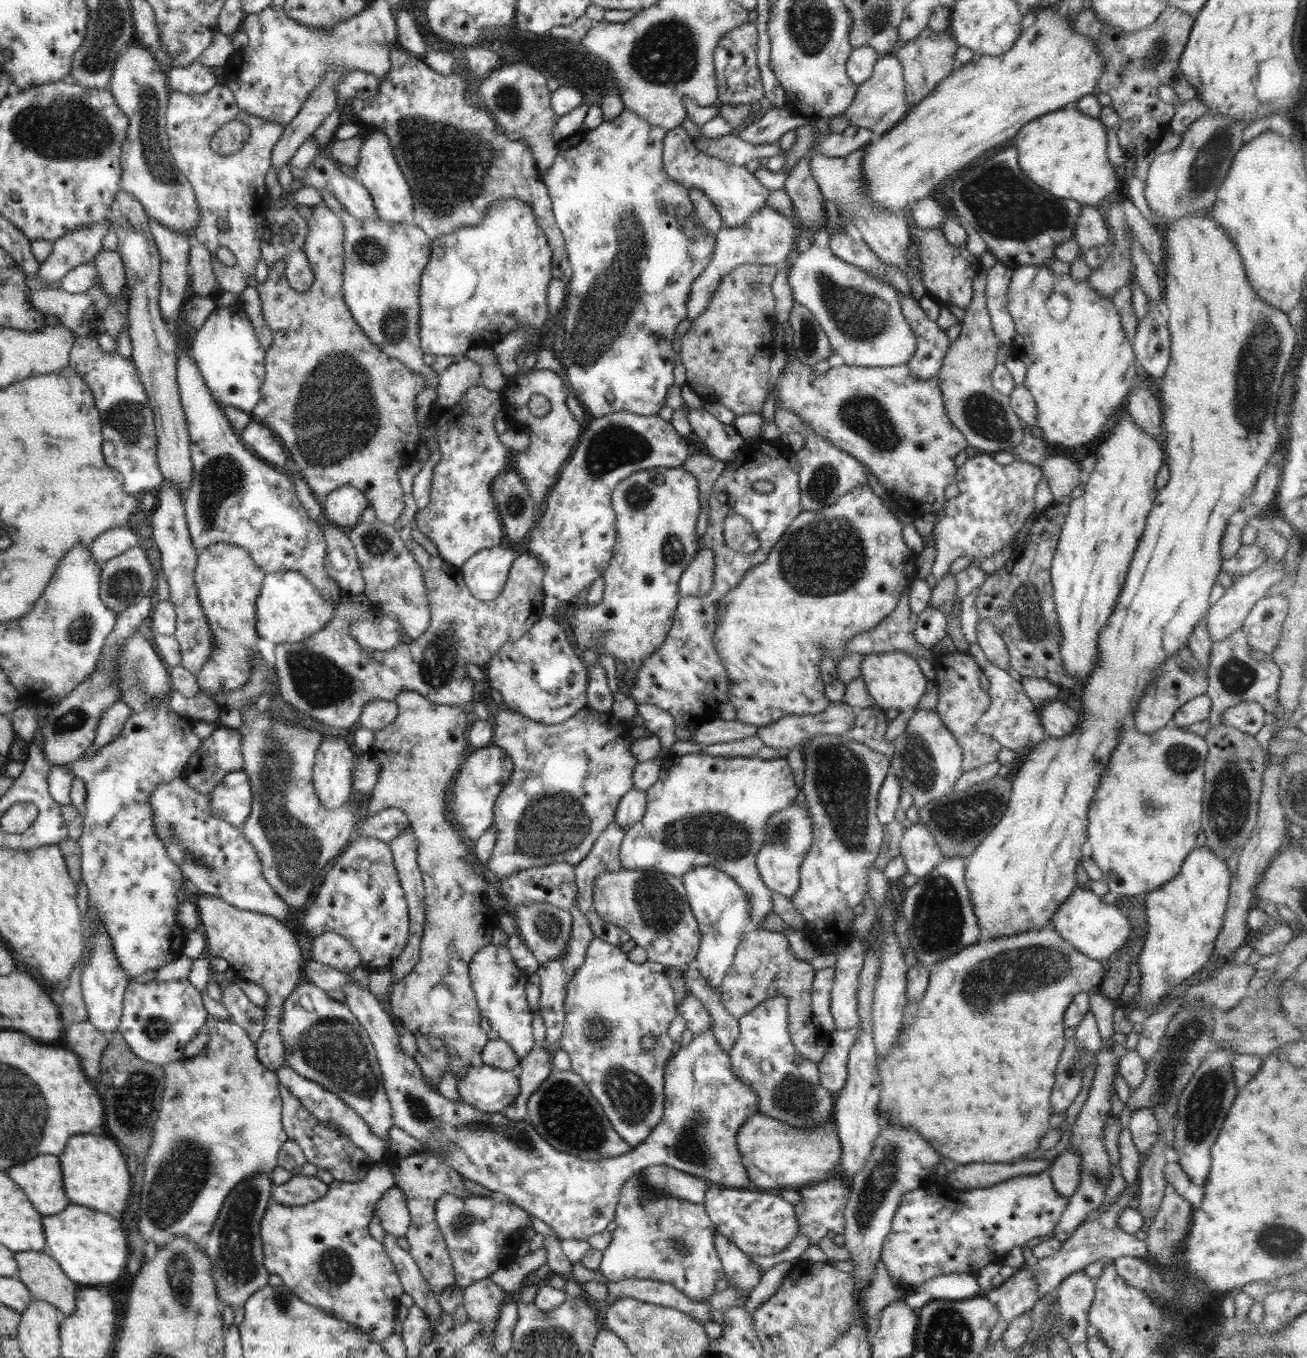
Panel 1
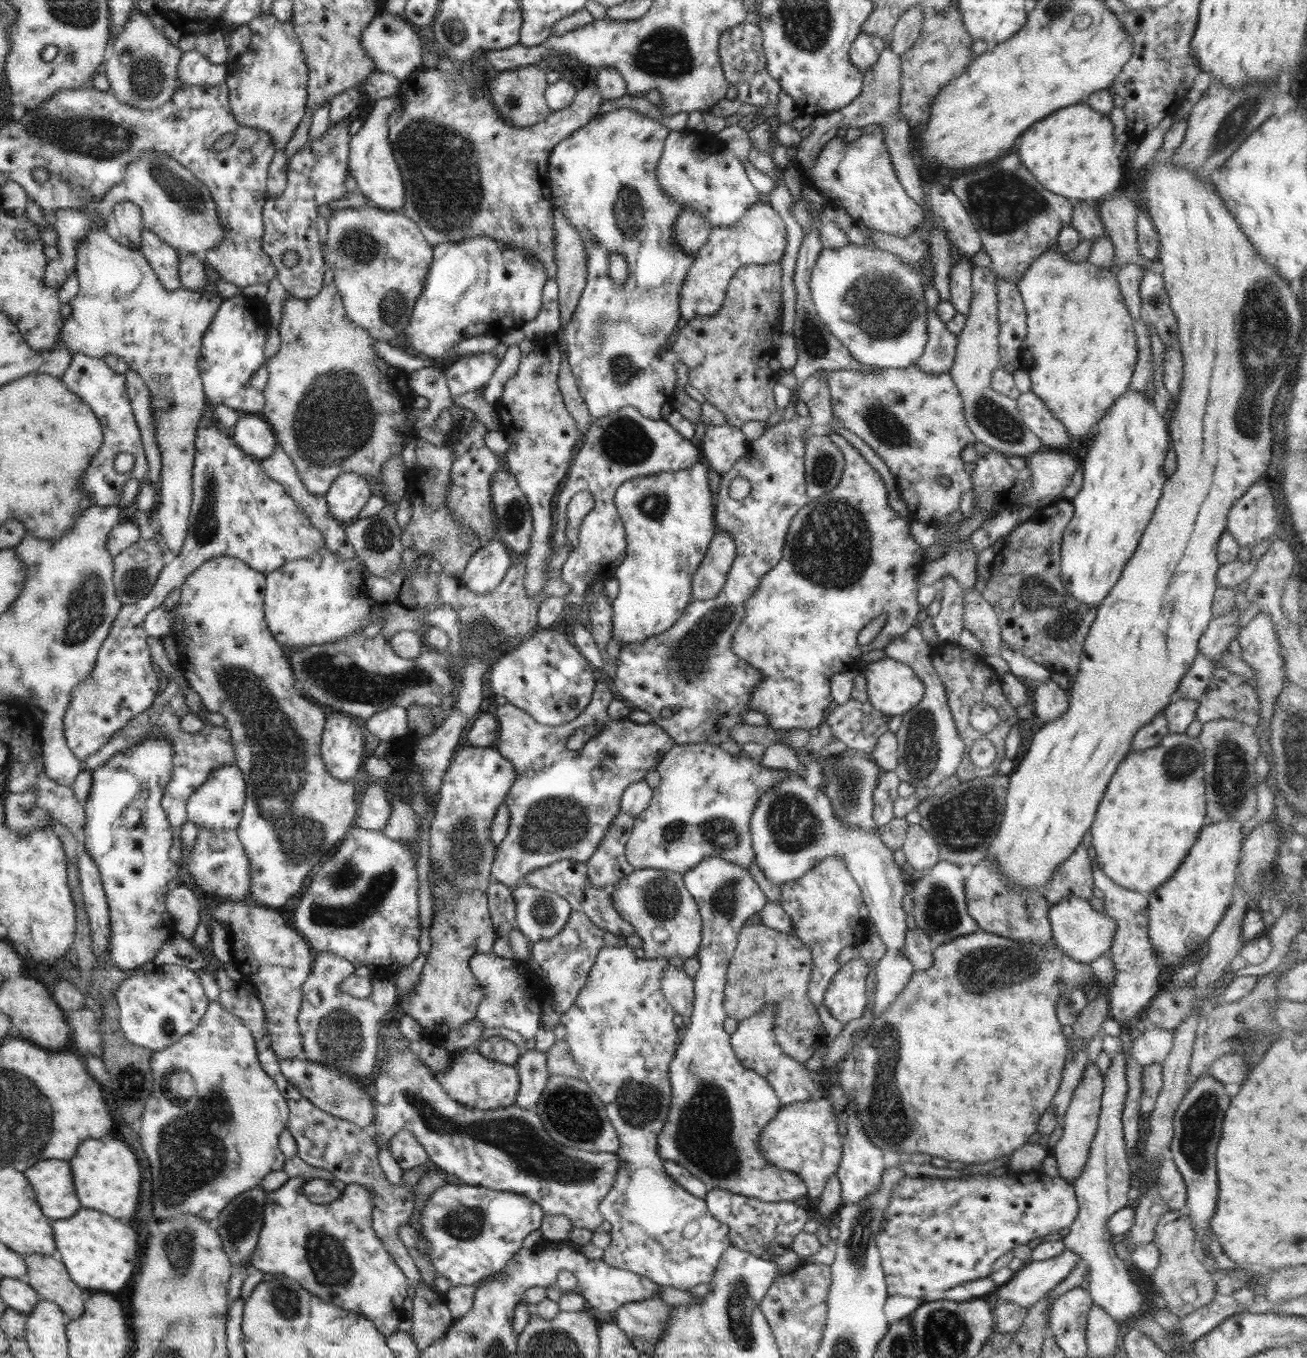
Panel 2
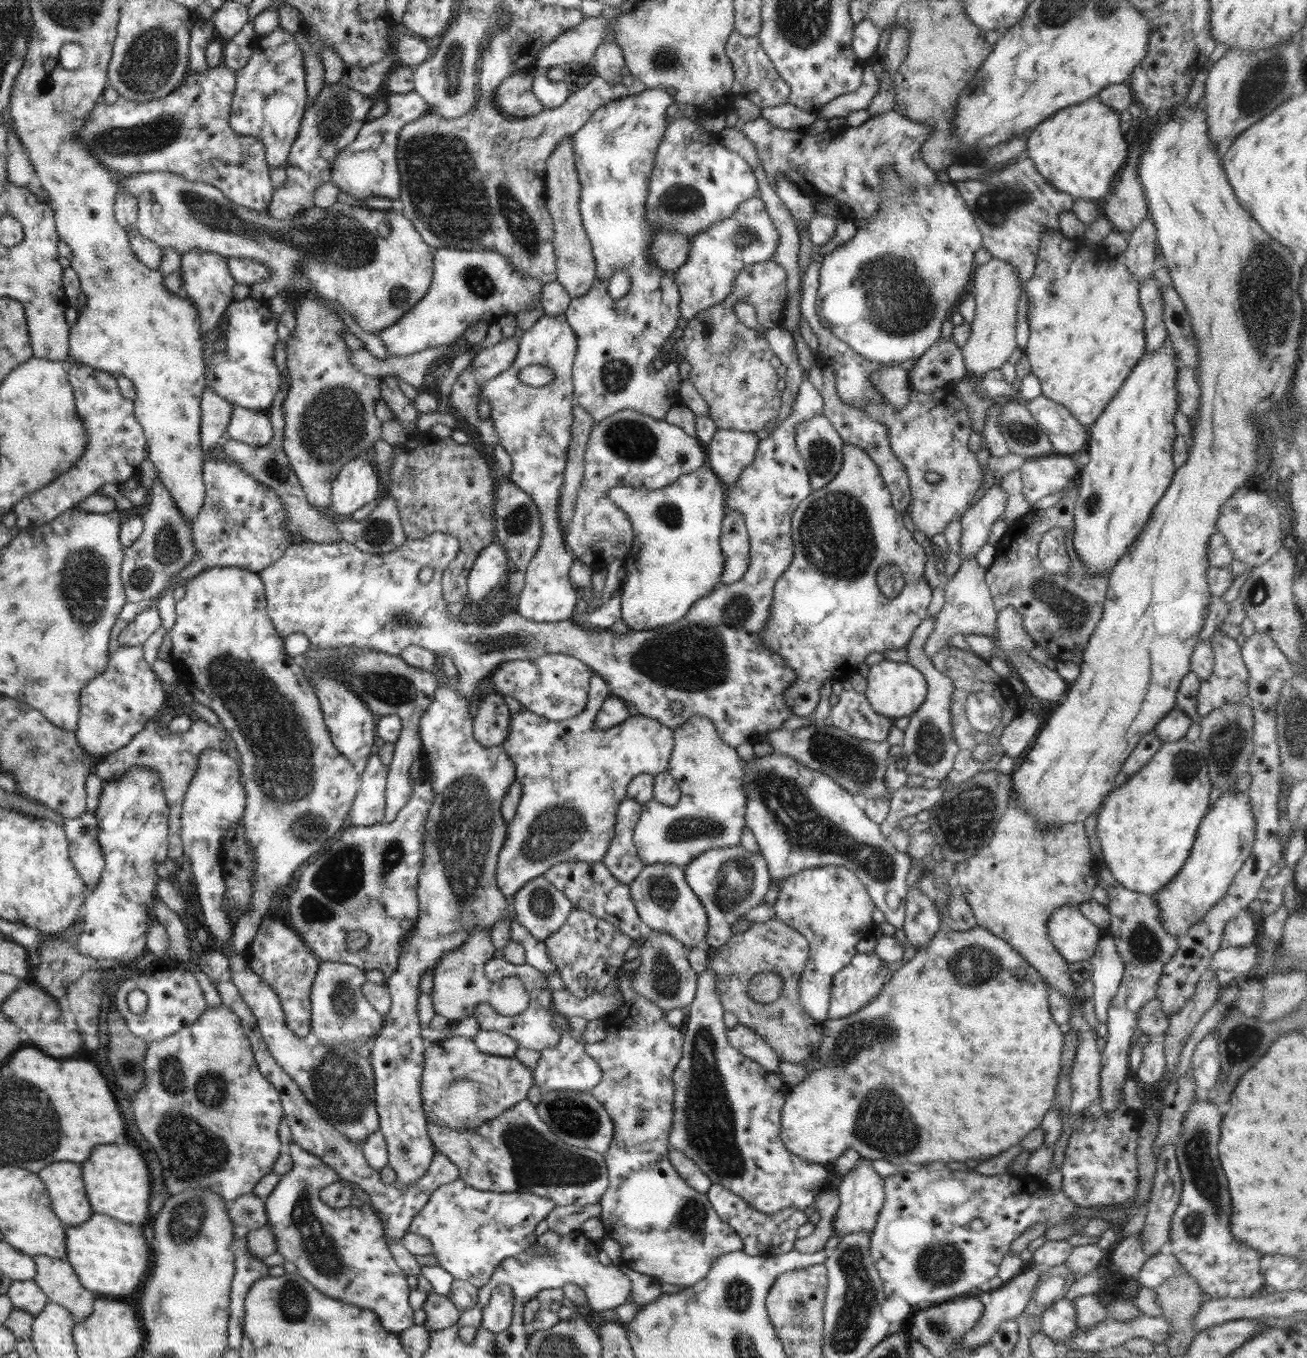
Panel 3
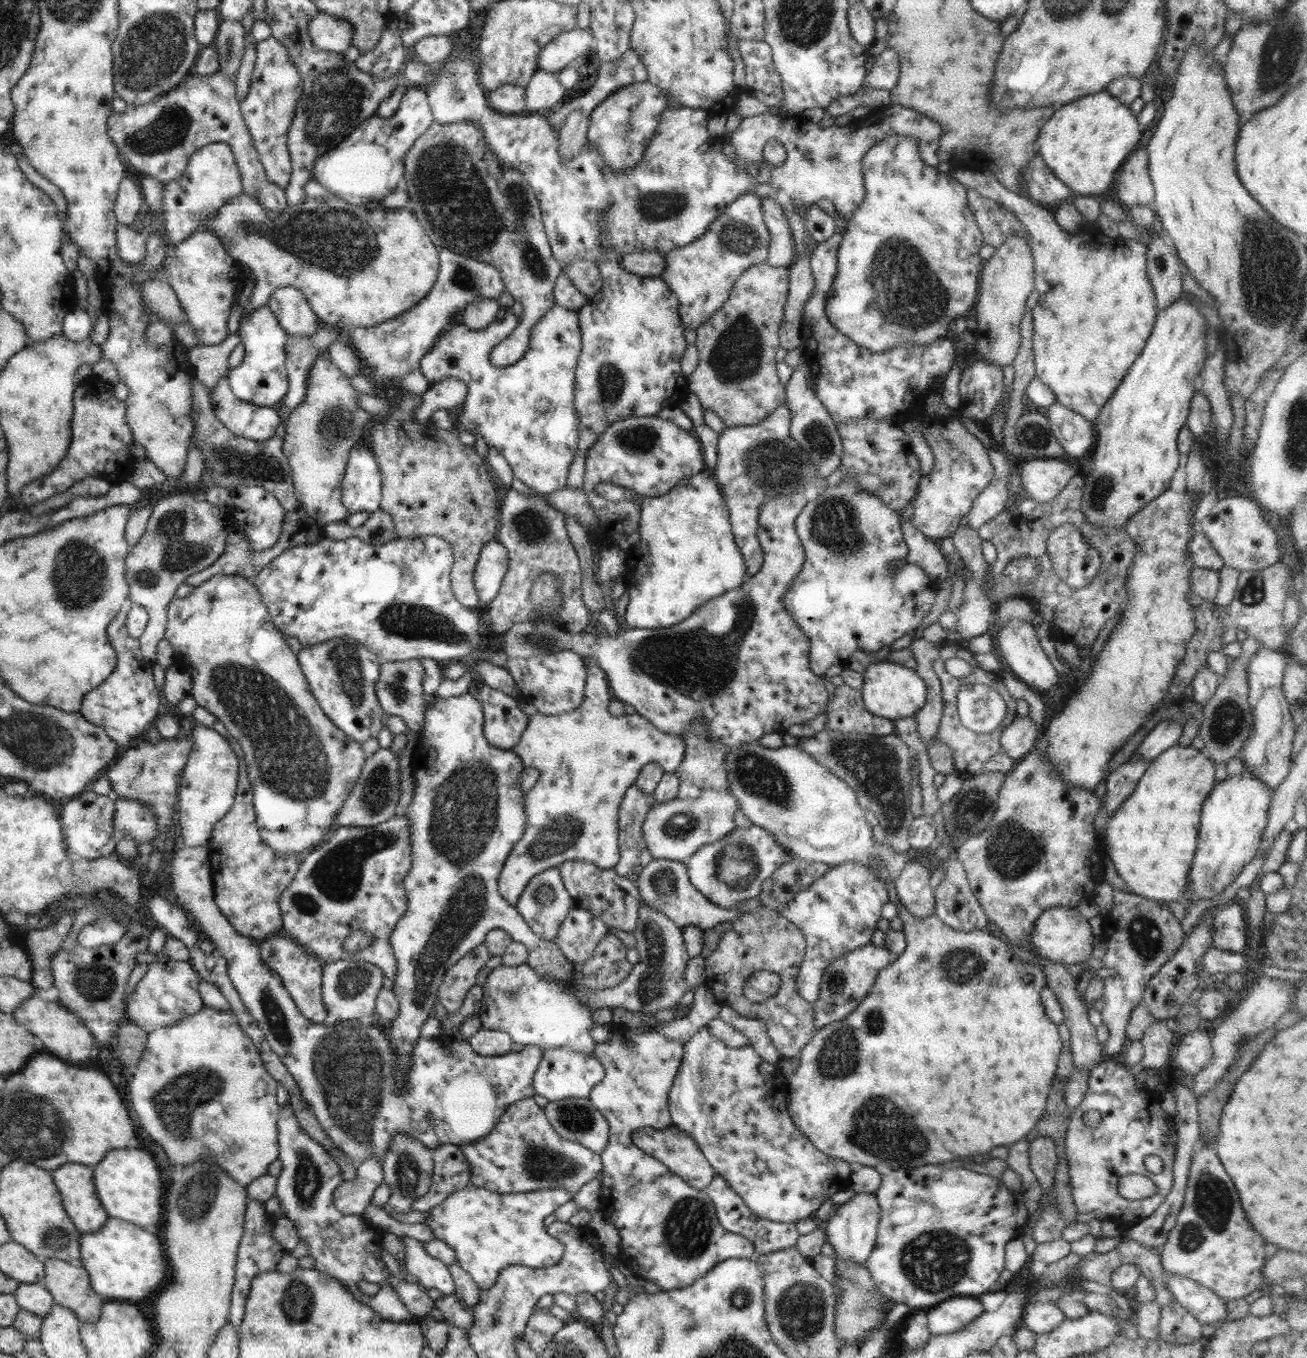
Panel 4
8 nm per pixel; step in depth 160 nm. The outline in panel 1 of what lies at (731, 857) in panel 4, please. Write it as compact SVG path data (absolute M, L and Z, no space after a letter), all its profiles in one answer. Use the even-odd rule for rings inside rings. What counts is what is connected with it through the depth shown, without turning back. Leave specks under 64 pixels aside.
M699 866L680 877L701 932L701 943L694 964L707 983L718 991L726 971L732 966L743 934L755 929L749 915L749 898L729 874L716 870L713 866ZM350 981L349 983L345 984L345 987L341 988L337 995L349 1006L352 1014L356 1016L356 1018L359 1020L359 1023L364 1027L366 1034L369 1036L369 1039L373 1044L376 1058L378 1059L382 1071L385 1093L388 1097L389 1103L391 1104L391 1113L393 1116L394 1126L402 1130L402 1132L413 1136L416 1140L419 1140L424 1147L428 1147L428 1150L434 1150L434 1152L436 1152L436 1156L440 1158L444 1164L450 1166L454 1172L458 1173L462 1179L470 1180L480 1186L483 1186L484 1188L487 1188L489 1191L492 1191L494 1194L496 1194L498 1198L502 1198L512 1204L515 1204L516 1206L519 1206L520 1208L523 1208L526 1210L526 1213L532 1215L532 1217L536 1217L542 1222L546 1223L546 1225L548 1225L556 1233L556 1237L558 1237L560 1240L568 1240L569 1238L587 1240L588 1237L594 1234L605 1232L608 1224L615 1221L615 1210L617 1204L619 1203L618 1200L620 1199L622 1185L624 1185L624 1183L626 1183L626 1181L628 1181L634 1173L646 1170L648 1167L653 1165L665 1165L676 1168L677 1170L682 1170L682 1172L696 1176L697 1178L703 1179L704 1181L708 1180L708 1182L712 1185L720 1185L732 1189L759 1190L759 1188L752 1188L752 1183L750 1183L750 1179L748 1179L748 1173L746 1173L746 1167L742 1165L742 1155L740 1155L737 1145L737 1134L738 1129L746 1122L747 1118L761 1113L759 1112L760 1098L758 1098L757 1092L755 1092L751 1086L748 1086L745 1082L742 1082L741 1079L733 1073L733 1066L731 1065L729 1051L724 1050L718 1044L718 1041L716 1040L716 1037L713 1033L713 1026L711 1026L711 1028L708 1030L705 1030L705 1032L694 1034L694 1038L687 1047L677 1047L676 1051L672 1055L672 1058L670 1058L670 1060L667 1062L663 1074L665 1082L663 1086L663 1092L665 1093L665 1109L663 1115L661 1116L660 1122L650 1131L650 1134L646 1137L646 1140L642 1141L639 1145L636 1145L627 1154L613 1158L604 1158L600 1161L588 1161L582 1160L578 1158L578 1156L555 1150L552 1145L546 1142L545 1138L542 1138L542 1135L537 1132L534 1126L532 1126L532 1123L528 1122L527 1120L510 1120L501 1112L486 1113L484 1111L476 1110L473 1106L466 1104L462 1100L450 1100L449 1098L446 1098L438 1091L438 1087L429 1086L429 1084L425 1083L425 1080L422 1076L422 1071L420 1070L418 1063L414 1060L413 1055L405 1054L405 1052L400 1048L397 1027L394 1025L389 1015L384 1012L382 1005L375 997L374 993L371 993L369 990L362 989L362 987L359 987L359 984L356 981Z

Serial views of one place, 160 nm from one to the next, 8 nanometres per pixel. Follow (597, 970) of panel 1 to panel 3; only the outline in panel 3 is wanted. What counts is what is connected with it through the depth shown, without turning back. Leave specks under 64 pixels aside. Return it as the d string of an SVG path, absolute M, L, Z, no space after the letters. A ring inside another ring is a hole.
M620 969L615 974L615 978L618 979L618 986L620 987L620 992L624 998L623 1005L614 1012L611 1020L606 1022L606 1027L608 1032L604 1041L590 1042L590 1044L585 1044L585 1053L591 1056L599 1066L602 1071L601 1081L591 1090L590 1094L598 1100L598 1102L607 1110L609 1117L614 1122L614 1136L612 1142L610 1143L610 1149L604 1155L604 1160L606 1162L606 1170L608 1173L608 1190L603 1195L603 1198L599 1201L601 1204L601 1214L599 1216L600 1220L604 1224L606 1230L605 1235L612 1237L618 1244L622 1247L622 1264L626 1267L630 1267L640 1272L640 1274L647 1274L648 1276L656 1279L660 1284L666 1282L674 1286L679 1286L683 1288L690 1288L696 1282L702 1281L703 1278L708 1274L711 1269L712 1263L723 1254L728 1254L734 1251L743 1250L743 1242L735 1231L717 1216L717 1213L710 1204L709 1199L706 1194L698 1193L696 1190L690 1188L688 1184L680 1177L680 1174L676 1172L672 1164L669 1162L668 1150L670 1150L669 1144L669 1132L672 1128L673 1123L673 1072L676 1068L678 1062L682 1058L682 1049L684 1048L683 1039L683 1029L681 1027L676 1027L670 1025L665 1019L665 1010L662 1010L656 1003L653 1003L650 999L640 996L633 989L633 978L635 972L630 971L629 973L621 973Z

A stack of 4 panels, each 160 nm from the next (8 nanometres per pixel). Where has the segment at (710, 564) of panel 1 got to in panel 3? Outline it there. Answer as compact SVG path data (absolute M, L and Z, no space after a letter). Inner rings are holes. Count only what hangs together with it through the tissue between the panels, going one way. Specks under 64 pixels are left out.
M739 510L727 511L724 515L720 546L725 556L725 565L719 582L729 585L743 577L750 562L747 528Z

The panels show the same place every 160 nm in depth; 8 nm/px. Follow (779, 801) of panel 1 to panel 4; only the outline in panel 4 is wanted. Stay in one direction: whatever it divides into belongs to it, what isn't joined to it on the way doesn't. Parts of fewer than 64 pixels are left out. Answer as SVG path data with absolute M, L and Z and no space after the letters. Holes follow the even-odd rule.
M702 718L694 719L689 729L682 739L686 753L674 772L679 778L676 798L666 803L656 802L642 823L643 837L654 859L676 860L684 864L701 846L730 834L736 827L734 816L739 810L727 779L725 758L728 748L708 738L709 726Z

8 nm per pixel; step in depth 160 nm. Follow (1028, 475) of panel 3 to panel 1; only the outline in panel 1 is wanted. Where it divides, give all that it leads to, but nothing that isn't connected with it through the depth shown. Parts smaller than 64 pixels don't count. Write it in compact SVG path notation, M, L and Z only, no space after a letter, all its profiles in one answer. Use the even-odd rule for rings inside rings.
M1048 451L1040 470L1042 470L1042 477L1046 478L1053 494L1052 503L1058 503L1058 500L1064 496L1070 495L1072 490L1081 483L1079 465L1076 466L1067 457L1052 455L1051 451Z

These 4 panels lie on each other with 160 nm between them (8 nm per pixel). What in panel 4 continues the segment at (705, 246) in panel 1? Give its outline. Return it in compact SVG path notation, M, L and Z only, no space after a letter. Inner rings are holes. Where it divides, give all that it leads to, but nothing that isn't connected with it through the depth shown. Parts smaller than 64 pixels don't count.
M647 80L623 86L607 96L591 112L587 141L599 150L603 162L611 170L629 170L641 161L666 108L667 98L659 86ZM608 250L602 258L602 262L597 264L602 279L600 290L588 298L578 310L577 317L580 322L581 331L581 353L575 368L575 385L574 385L574 406L579 416L582 426L593 430L597 435L601 435L607 426L613 422L623 420L630 417L654 417L663 408L678 406L685 400L690 390L687 386L687 377L681 371L681 358L686 350L686 338L684 337L685 327L679 319L679 300L676 293L670 290L670 287L660 277L639 277L638 275L626 272L620 268L620 259L618 252Z

